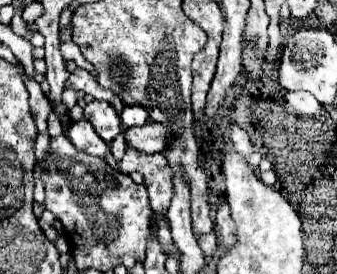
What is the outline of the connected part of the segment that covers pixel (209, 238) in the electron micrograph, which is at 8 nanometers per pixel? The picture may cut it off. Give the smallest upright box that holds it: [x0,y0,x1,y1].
[197,233,217,257]

